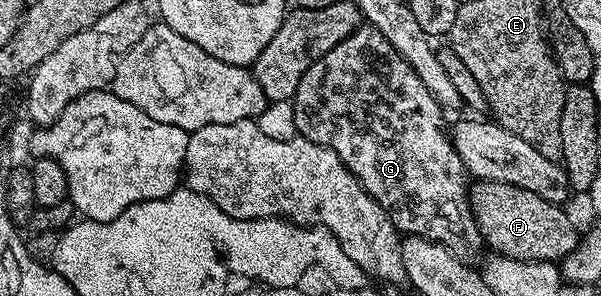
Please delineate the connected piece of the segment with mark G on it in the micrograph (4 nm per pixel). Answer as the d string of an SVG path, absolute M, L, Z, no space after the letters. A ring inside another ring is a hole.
M362 26L355 29L343 42L339 42L339 46L327 50L327 54L323 54L323 58L319 58L305 71L292 101L298 133L307 137L311 142L335 150L335 154L339 154L339 158L345 163L347 170L351 170L351 174L357 176L357 181L365 187L367 194L371 194L371 198L375 198L375 202L379 202L379 206L383 206L383 210L397 227L398 233L437 240L446 246L458 246L457 244L463 243L464 240L478 235L477 223L473 220L473 208L469 205L471 177L463 158L459 158L459 154L455 150L450 133L446 129L445 132L441 129L445 124L444 118L441 117L443 109L431 94L431 90L427 90L427 86L423 84L419 74L415 74L415 70L400 56L395 50L395 46L391 46L391 42L387 42L387 38L383 38L383 34L379 34L379 30Z

